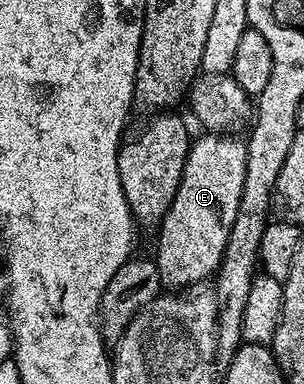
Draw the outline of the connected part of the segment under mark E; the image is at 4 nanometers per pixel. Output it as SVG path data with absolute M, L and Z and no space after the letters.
M204 135L191 142L186 167L182 171L182 179L178 183L178 191L174 195L174 203L166 211L164 220L158 226L160 238L156 241L154 260L160 272L160 284L168 291L184 291L187 285L196 285L213 276L220 267L220 260L226 251L226 243L230 239L230 227L234 227L234 219L238 215L238 203L242 199L242 187L246 179L245 142L232 141L228 135Z

